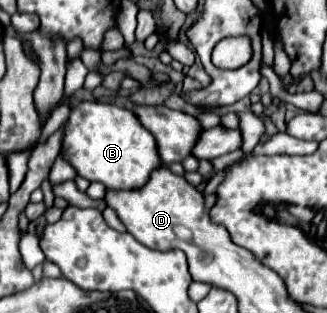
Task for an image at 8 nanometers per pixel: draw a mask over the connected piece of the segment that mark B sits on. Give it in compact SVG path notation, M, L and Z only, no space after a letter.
M83 101L71 109L71 117L65 127L63 153L81 177L103 183L107 191L131 191L141 189L149 181L151 173L163 167L155 137L133 113L135 111L131 109L97 101Z

